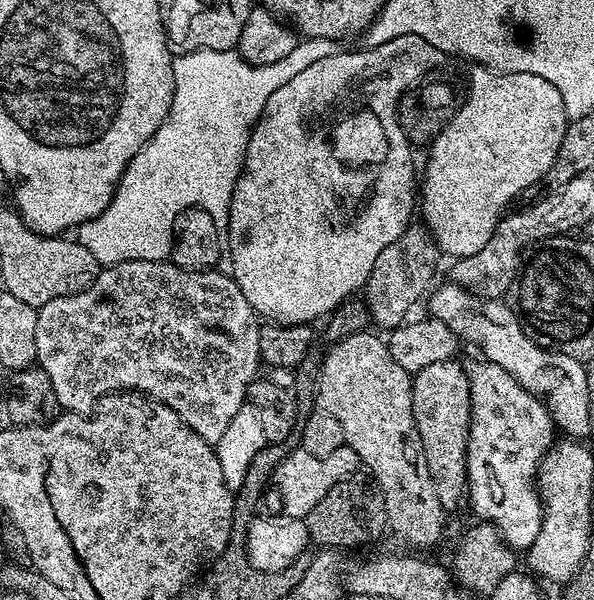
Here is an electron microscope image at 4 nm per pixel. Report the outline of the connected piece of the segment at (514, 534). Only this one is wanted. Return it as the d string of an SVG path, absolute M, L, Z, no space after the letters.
M479 360L467 367L470 396L472 397L472 419L468 429L468 455L466 456L466 502L472 505L475 516L481 522L489 522L504 538L505 544L517 552L527 552L538 538L542 528L544 504L540 500L540 491L536 489L536 472L540 469L540 460L552 449L554 423L548 407L537 395L526 388L498 364Z

